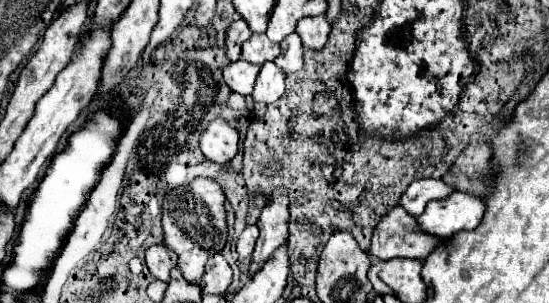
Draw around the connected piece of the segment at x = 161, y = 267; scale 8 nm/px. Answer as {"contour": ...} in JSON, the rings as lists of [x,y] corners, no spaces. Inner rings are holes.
{"contour":[[[162,244],[150,246],[146,250],[146,264],[150,268],[150,274],[156,280],[162,280],[168,284],[170,282],[170,270],[176,266],[176,254]]]}

